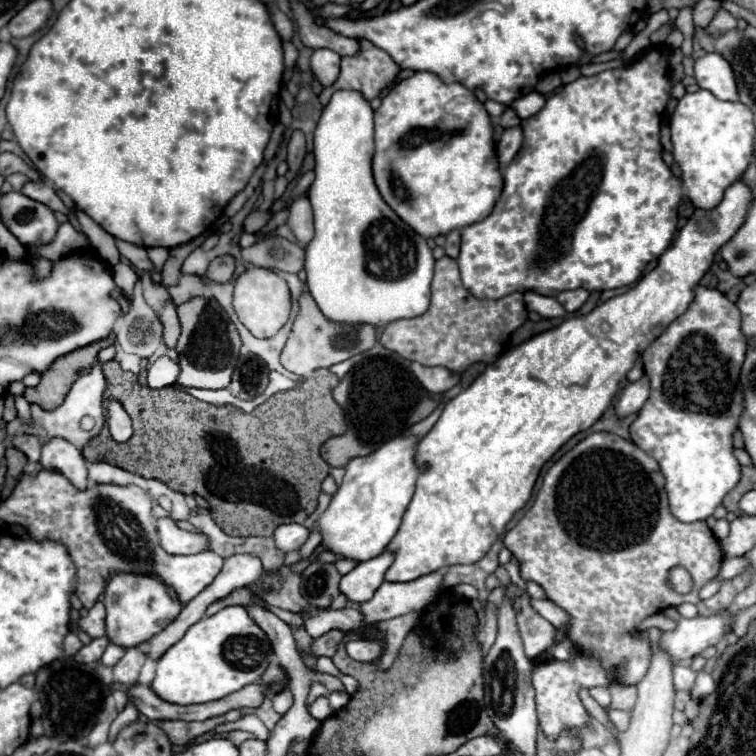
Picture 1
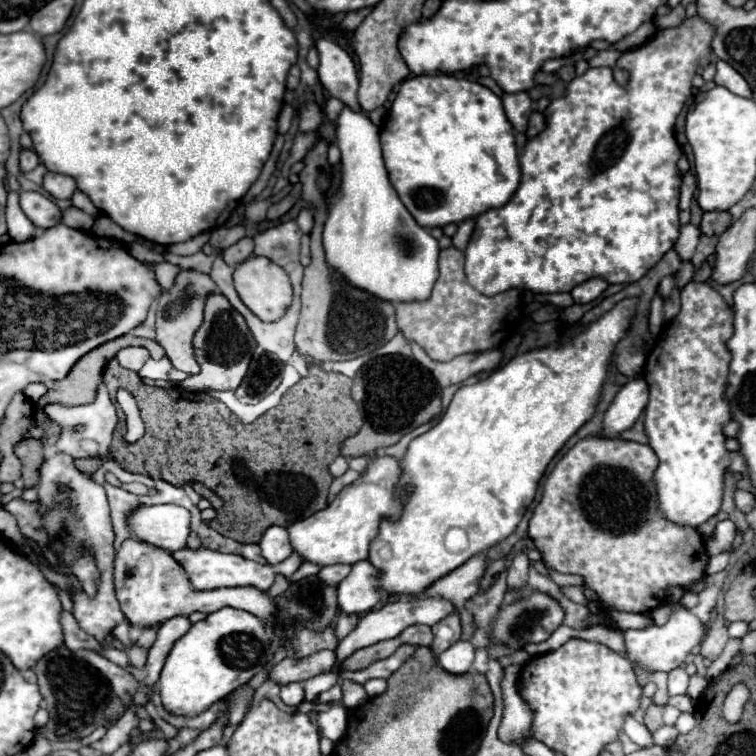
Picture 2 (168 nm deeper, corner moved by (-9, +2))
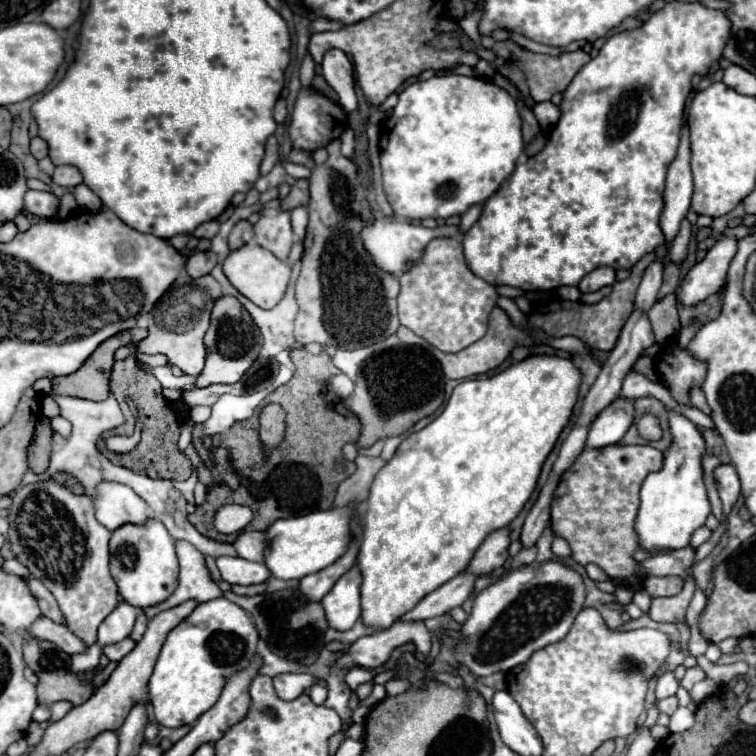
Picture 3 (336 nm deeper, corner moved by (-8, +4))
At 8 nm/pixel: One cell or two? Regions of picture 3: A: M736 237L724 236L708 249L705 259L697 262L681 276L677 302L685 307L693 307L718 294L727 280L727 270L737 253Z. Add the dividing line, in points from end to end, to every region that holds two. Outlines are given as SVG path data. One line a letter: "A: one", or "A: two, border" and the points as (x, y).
A: one

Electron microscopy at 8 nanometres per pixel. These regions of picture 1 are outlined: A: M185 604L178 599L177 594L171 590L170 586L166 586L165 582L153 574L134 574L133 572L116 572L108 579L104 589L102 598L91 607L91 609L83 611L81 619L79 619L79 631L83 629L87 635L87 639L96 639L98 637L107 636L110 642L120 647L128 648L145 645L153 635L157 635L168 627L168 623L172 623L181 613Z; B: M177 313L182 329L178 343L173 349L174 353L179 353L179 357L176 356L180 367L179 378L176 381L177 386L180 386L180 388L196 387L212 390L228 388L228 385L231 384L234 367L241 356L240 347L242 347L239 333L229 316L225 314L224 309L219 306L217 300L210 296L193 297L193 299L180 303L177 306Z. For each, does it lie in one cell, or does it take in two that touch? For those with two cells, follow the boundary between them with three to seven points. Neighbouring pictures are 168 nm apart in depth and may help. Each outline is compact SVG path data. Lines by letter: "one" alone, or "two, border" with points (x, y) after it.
A: two, border (101, 599), (105, 608), (106, 635)
B: one

